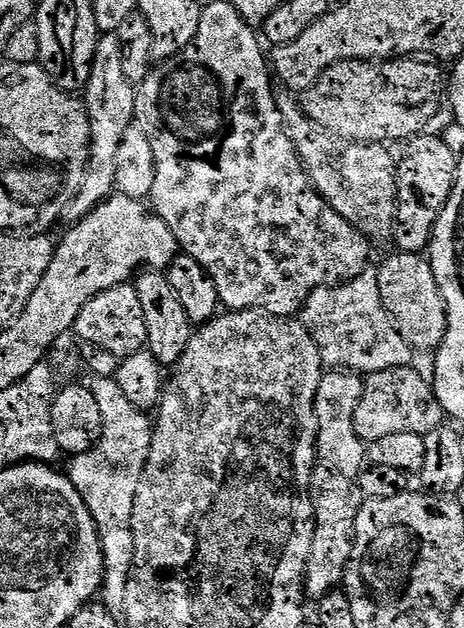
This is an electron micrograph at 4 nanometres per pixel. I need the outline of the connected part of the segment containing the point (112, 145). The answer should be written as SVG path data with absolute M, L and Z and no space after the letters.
M116 34L101 35L96 44L94 62L90 70L90 82L82 93L84 109L88 111L90 122L90 150L86 174L82 178L82 186L78 186L78 194L70 202L66 202L66 210L62 210L59 223L70 229L86 214L94 211L103 200L116 192L114 170L118 170L118 146L122 146L122 134L133 127L136 118L136 89L126 78L123 69L123 48Z

